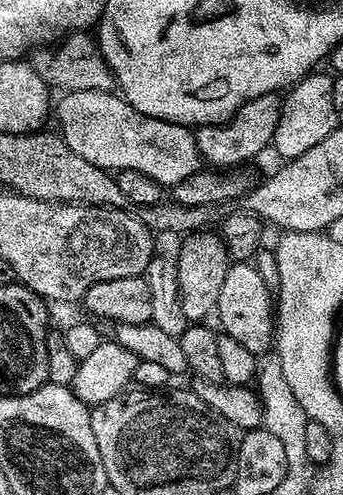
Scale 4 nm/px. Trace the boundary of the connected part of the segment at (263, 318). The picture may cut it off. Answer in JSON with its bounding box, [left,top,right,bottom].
[215,264,275,356]

